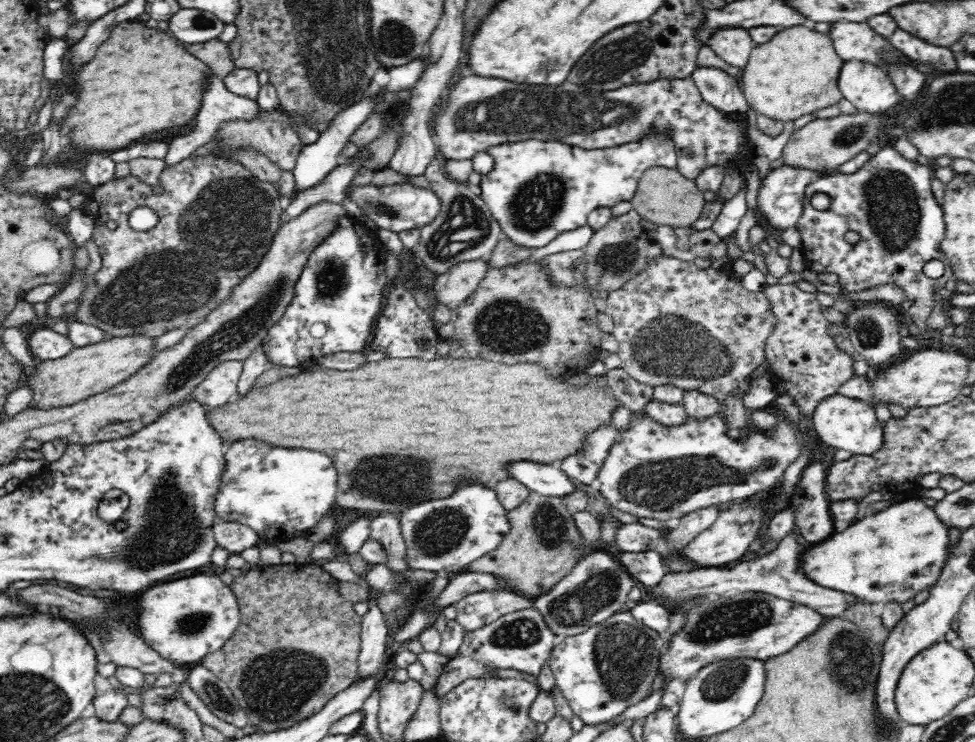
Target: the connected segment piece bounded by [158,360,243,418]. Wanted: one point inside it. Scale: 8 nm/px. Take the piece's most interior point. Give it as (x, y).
(219, 384)

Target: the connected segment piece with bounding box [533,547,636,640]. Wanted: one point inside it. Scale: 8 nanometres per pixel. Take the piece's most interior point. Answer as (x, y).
(597, 587)

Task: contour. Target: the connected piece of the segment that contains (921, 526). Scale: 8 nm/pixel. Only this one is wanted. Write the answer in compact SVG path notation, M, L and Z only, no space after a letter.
M920 497L894 504L868 516L852 528L834 534L804 554L806 576L812 582L840 590L867 605L904 604L936 585L949 559L949 526Z

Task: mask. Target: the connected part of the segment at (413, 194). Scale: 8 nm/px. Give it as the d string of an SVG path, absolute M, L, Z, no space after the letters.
M368 183L365 185L351 184L349 188L349 200L359 209L359 215L366 216L370 222L374 222L378 229L399 234L406 230L419 230L434 222L440 208L442 197L438 197L432 189L414 187L410 183L377 186Z

